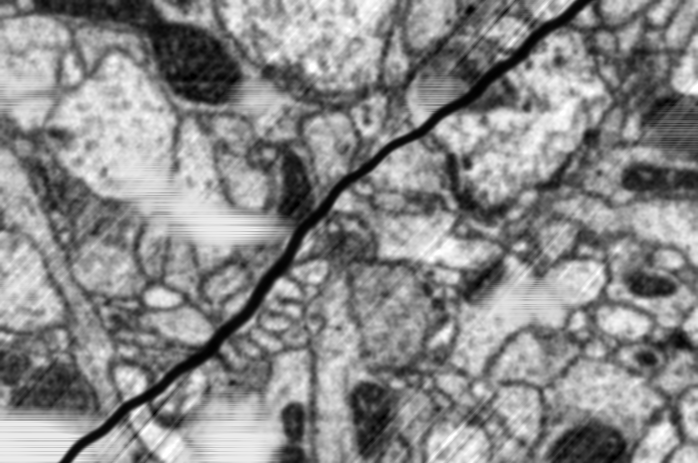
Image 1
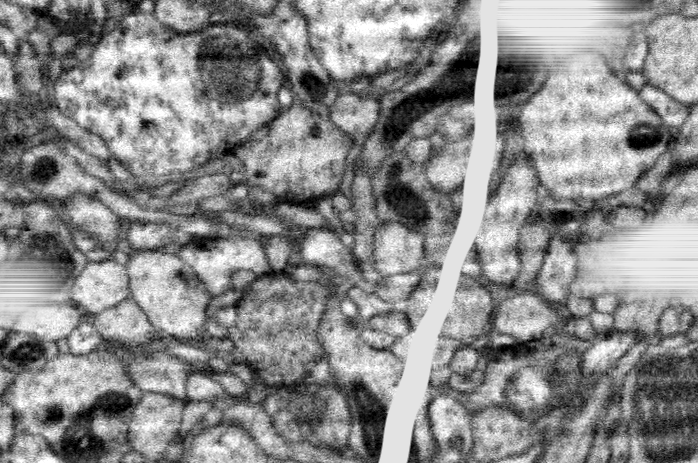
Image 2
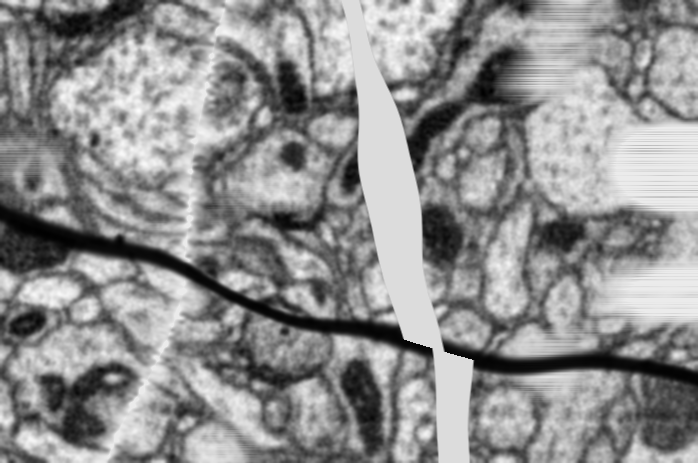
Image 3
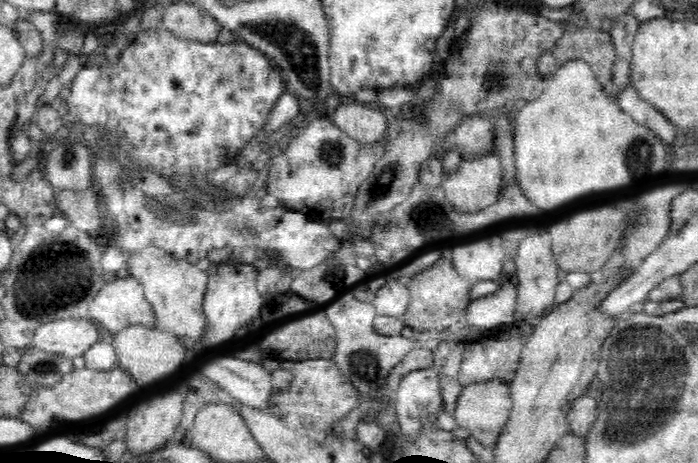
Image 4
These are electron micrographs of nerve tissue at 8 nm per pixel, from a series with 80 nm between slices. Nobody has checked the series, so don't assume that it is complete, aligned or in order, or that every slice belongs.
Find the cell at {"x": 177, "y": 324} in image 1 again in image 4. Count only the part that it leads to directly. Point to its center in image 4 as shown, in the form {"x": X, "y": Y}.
{"x": 498, "y": 310}

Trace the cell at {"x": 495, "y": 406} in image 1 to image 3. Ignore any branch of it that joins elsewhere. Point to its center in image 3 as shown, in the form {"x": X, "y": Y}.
{"x": 145, "y": 419}

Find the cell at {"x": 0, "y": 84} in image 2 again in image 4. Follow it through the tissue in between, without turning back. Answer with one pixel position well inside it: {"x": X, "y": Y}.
{"x": 0, "y": 56}

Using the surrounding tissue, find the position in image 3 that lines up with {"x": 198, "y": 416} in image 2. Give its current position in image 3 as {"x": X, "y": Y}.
{"x": 190, "y": 409}

